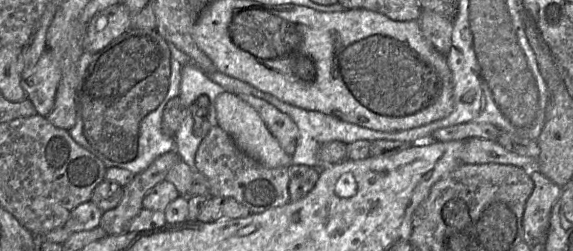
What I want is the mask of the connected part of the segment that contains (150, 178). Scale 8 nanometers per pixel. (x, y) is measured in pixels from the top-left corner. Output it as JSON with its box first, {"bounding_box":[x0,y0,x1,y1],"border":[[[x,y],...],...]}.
{"bounding_box":[100,151,179,235],"border":[[[170,151],[159,156],[147,169],[136,174],[123,187],[123,196],[119,204],[102,213],[100,227],[108,235],[127,233],[130,222],[143,209],[142,201],[146,193],[156,184],[165,180],[169,170],[179,160],[177,152]]]}

